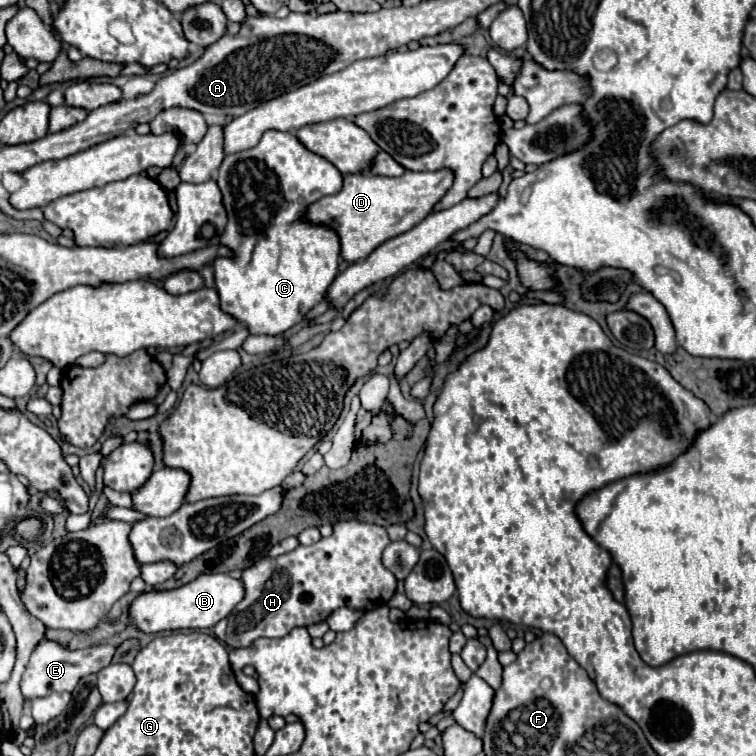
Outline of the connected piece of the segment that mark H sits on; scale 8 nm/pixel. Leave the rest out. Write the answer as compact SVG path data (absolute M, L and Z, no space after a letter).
M340 520L334 524L334 532L328 538L320 538L316 544L298 546L296 550L282 554L278 558L262 558L248 566L242 574L246 588L244 600L230 612L228 618L214 626L214 634L232 648L242 648L252 644L256 638L282 638L294 628L308 628L316 622L324 622L334 610L348 606L356 610L372 610L384 606L396 592L396 576L382 564L382 552L390 544L386 528L360 522L360 520Z

